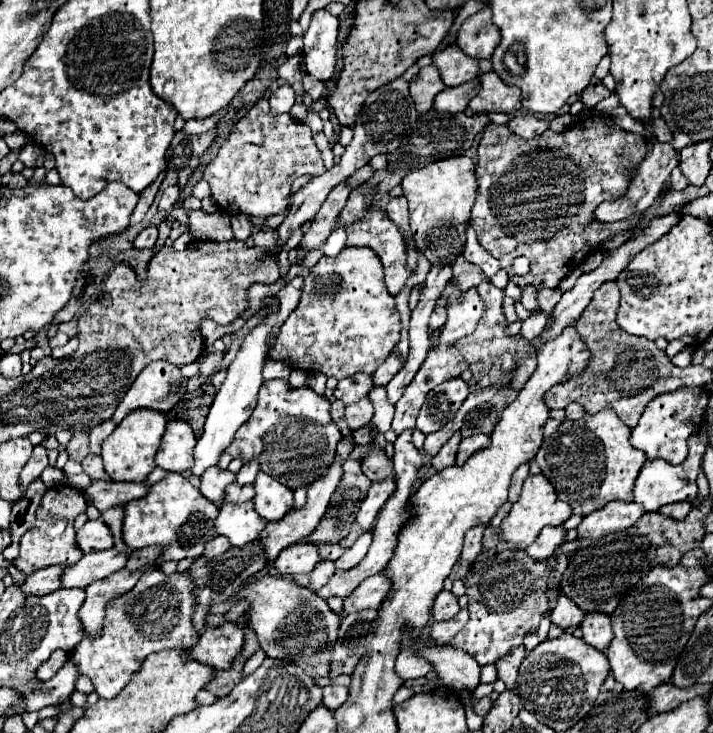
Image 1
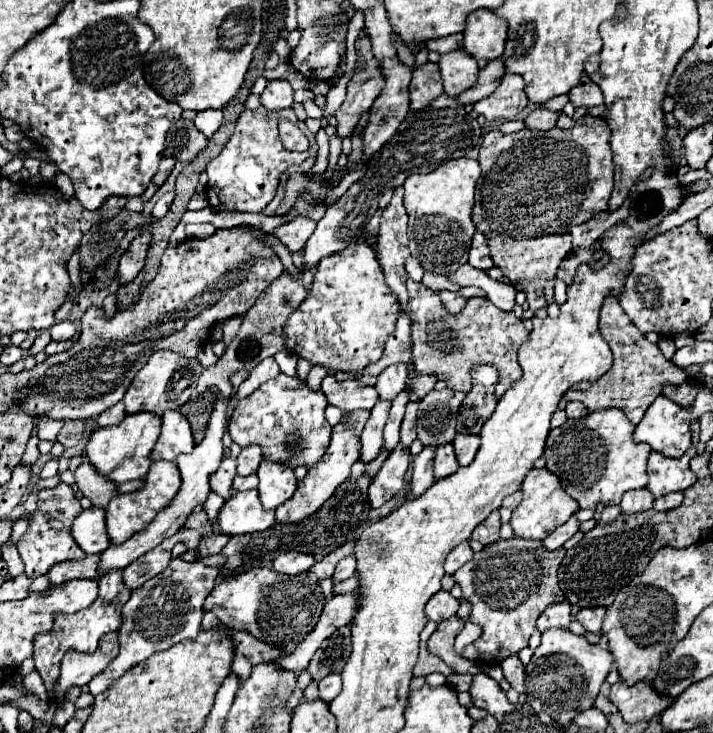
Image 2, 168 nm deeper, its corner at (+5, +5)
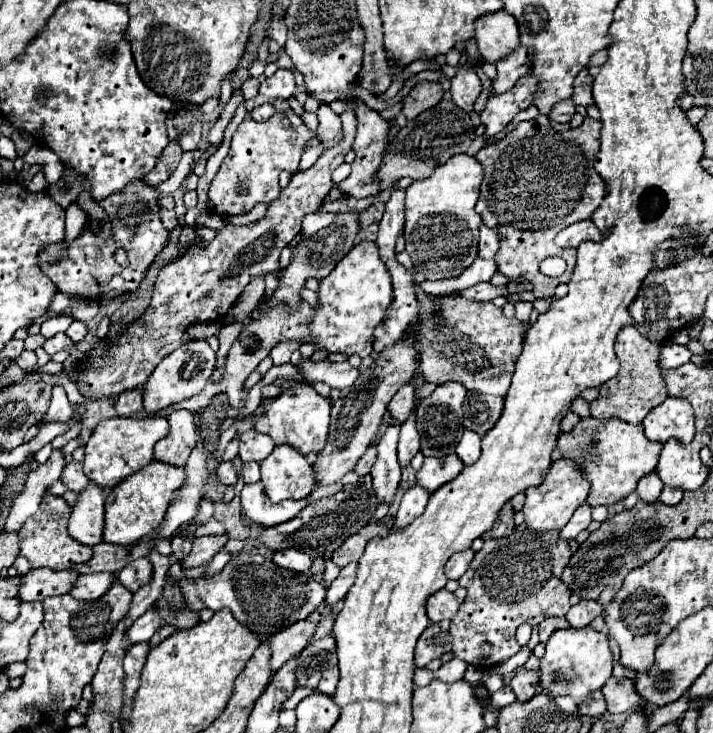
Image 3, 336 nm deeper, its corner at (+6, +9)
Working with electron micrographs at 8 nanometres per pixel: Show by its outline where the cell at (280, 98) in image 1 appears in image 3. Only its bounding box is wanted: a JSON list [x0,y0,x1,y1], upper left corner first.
[260,68,296,98]

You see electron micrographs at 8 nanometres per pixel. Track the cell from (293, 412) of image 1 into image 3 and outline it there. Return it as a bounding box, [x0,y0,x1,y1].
[254,380,330,454]

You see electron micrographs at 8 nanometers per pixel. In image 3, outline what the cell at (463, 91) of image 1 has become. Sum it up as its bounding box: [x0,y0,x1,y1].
[492,46,530,94]

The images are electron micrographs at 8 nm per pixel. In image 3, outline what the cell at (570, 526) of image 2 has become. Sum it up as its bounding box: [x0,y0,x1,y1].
[560,502,592,538]

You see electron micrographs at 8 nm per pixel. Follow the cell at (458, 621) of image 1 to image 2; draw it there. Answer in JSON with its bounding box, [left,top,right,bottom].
[429,628,479,674]

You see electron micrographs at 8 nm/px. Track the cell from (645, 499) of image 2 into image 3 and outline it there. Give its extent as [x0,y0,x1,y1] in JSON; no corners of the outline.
[636,472,664,502]

